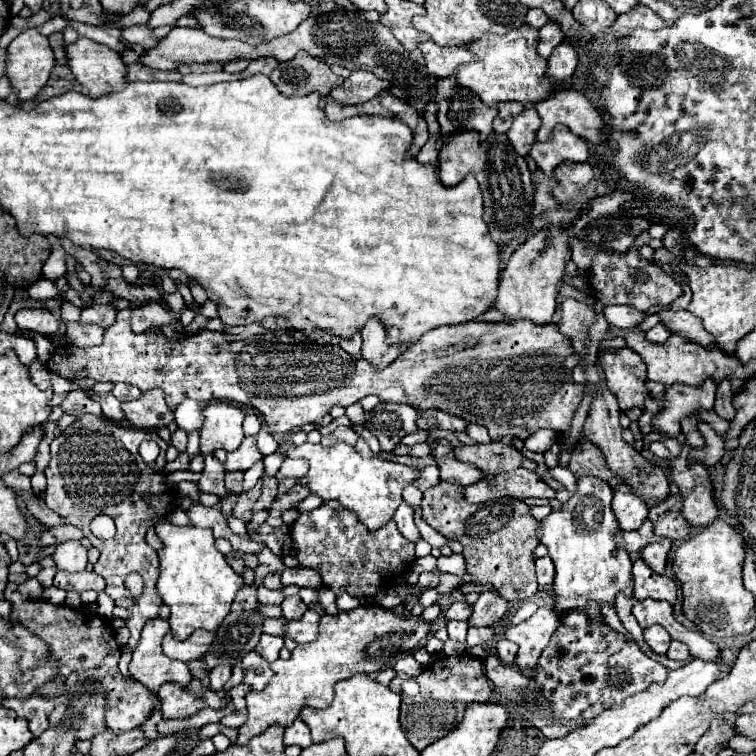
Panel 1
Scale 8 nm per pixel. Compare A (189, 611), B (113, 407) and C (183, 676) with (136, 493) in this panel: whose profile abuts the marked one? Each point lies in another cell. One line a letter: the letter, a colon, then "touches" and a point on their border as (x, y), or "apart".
A: touches (157, 578)
B: touches (112, 420)
C: touches (141, 630)

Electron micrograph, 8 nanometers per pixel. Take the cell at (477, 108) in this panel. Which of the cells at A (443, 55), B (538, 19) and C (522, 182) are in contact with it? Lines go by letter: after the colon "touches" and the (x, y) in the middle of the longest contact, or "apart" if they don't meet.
A: touches (445, 76)
B: apart
C: touches (469, 129)

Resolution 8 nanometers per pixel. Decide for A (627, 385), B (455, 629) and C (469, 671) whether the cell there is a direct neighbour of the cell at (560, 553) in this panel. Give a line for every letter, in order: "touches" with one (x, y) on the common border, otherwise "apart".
A: apart
B: apart
C: apart

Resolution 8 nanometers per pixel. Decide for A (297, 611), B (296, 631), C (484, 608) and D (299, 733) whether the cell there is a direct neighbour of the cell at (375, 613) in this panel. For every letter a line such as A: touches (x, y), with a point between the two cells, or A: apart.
A: apart
B: touches (317, 634)
C: apart
D: touches (292, 721)

